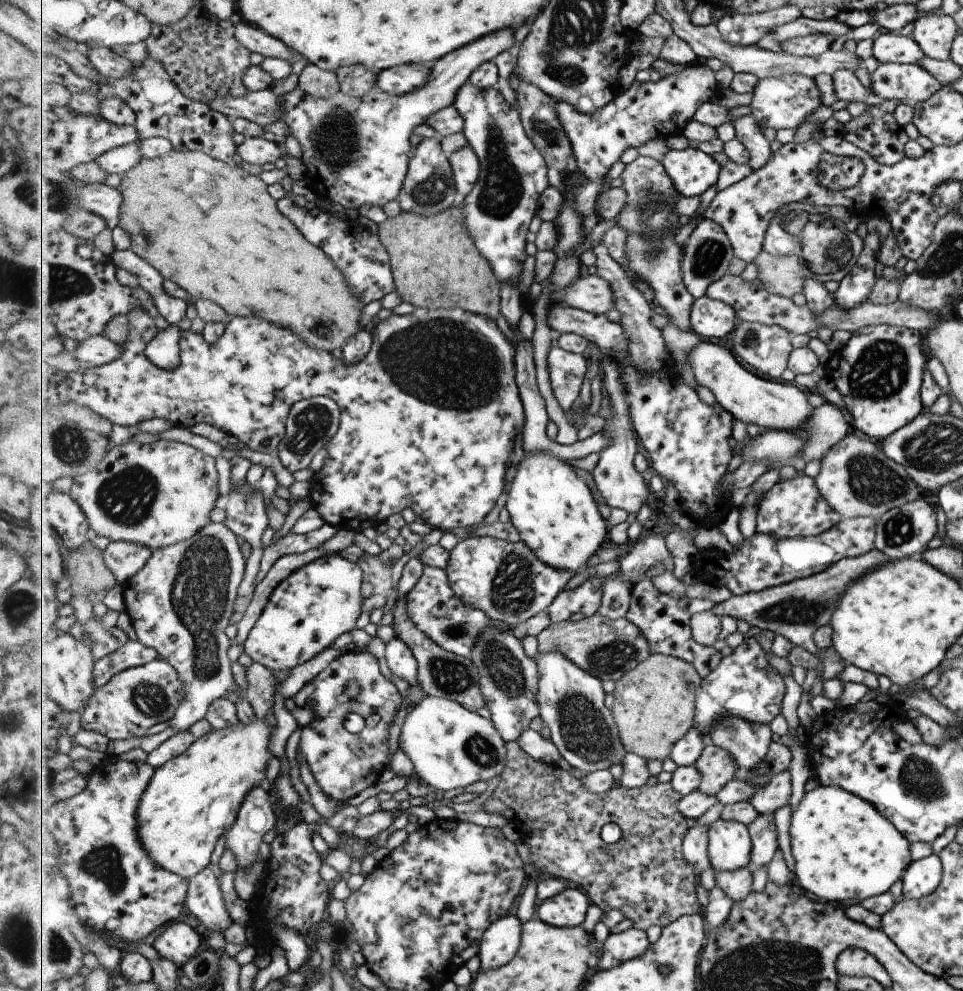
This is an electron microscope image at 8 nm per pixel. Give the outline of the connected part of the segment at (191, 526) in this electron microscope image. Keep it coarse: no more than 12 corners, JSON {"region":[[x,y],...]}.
{"region":[[112,447],[70,495],[94,535],[154,551],[196,537],[216,460]]}

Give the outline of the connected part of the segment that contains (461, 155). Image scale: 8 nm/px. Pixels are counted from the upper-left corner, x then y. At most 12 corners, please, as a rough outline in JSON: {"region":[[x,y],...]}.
{"region":[[467,145],[450,156],[461,198],[479,184],[483,164]]}

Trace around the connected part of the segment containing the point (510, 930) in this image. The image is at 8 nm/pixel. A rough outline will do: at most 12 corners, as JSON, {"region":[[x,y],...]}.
{"region":[[518,914],[492,924],[480,948],[483,971],[503,968],[523,944]]}

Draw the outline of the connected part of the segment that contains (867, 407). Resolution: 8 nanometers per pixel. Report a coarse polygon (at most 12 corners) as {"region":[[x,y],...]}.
{"region":[[854,331],[827,377],[857,433],[923,412],[923,332]]}

